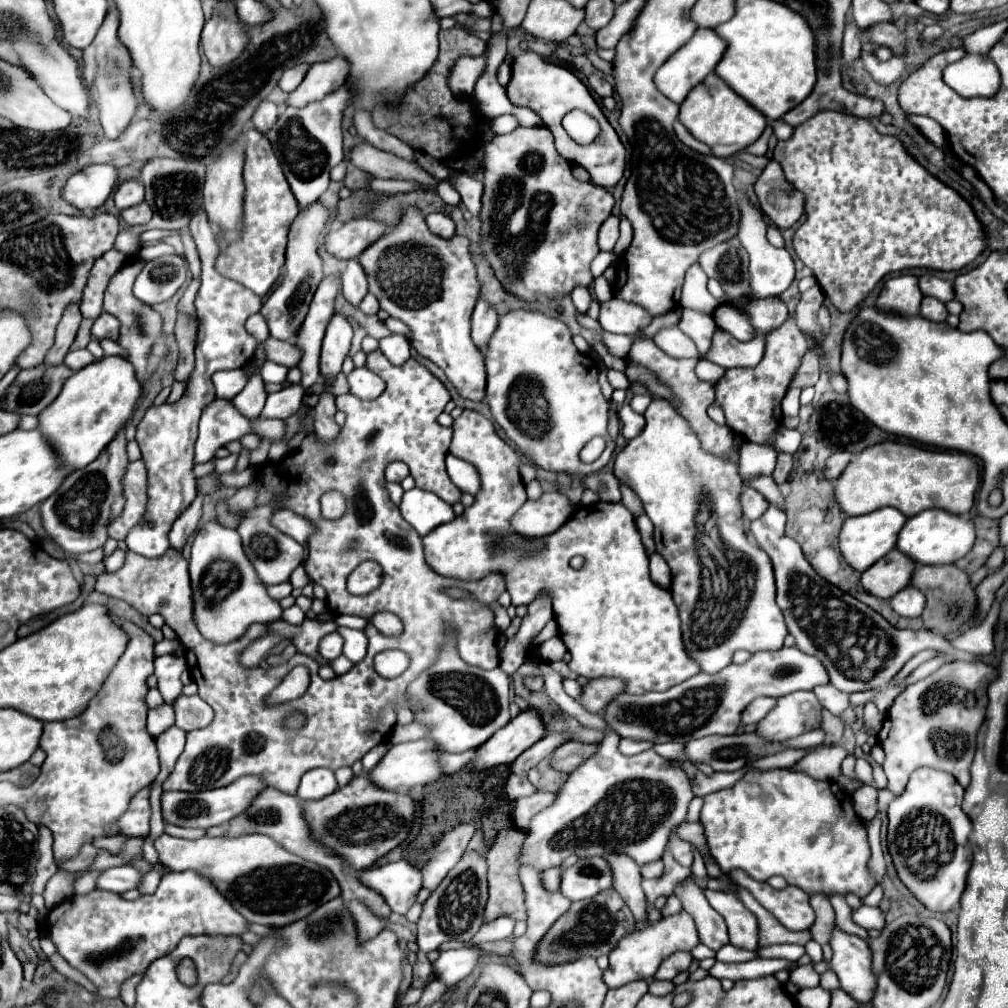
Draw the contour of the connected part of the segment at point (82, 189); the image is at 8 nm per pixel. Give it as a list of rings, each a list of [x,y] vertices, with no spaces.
[[[91,165],[69,177],[63,199],[77,209],[97,209],[117,187],[119,169],[113,165]]]

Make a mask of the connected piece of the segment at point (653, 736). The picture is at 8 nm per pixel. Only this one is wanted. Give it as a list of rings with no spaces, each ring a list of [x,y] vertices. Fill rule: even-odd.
[[[797,647],[753,653],[749,661],[721,669],[719,673],[699,673],[663,693],[629,695],[621,693],[605,709],[605,721],[621,735],[643,741],[691,741],[709,735],[733,735],[743,709],[755,697],[781,697],[801,689],[815,689],[829,683],[829,675],[817,657],[801,653]]]

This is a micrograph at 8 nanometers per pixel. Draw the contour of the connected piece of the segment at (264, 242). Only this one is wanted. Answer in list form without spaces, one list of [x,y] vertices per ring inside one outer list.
[[[249,127],[245,131],[247,149],[245,149],[245,233],[239,241],[225,247],[215,263],[215,269],[223,277],[231,277],[233,281],[241,283],[243,287],[251,289],[257,295],[265,295],[273,283],[277,281],[281,267],[285,263],[285,247],[287,247],[287,233],[293,217],[299,213],[297,199],[289,193],[289,183],[281,173],[279,161],[269,145],[269,139],[257,129]]]

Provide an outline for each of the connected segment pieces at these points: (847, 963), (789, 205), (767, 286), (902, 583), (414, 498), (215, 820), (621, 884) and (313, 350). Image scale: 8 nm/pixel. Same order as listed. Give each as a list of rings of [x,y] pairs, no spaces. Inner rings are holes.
[[[839,929],[833,931],[829,943],[833,947],[833,959],[825,963],[827,969],[831,969],[837,975],[841,989],[849,997],[853,997],[859,1003],[871,1003],[877,987],[877,977],[873,977],[871,969],[873,957],[869,943],[855,935],[847,935]]]
[[[771,159],[755,183],[755,193],[761,211],[779,229],[791,227],[805,213],[805,195],[789,187],[783,167],[779,161]],[[787,185],[787,187],[783,187]]]
[[[739,195],[739,209],[741,209],[741,221],[739,221],[737,237],[749,253],[749,285],[753,285],[753,299],[777,297],[791,285],[791,281],[795,277],[793,259],[785,249],[777,249],[767,241],[765,215],[745,195]]]
[[[893,549],[861,575],[861,583],[875,597],[891,599],[895,593],[899,593],[909,585],[913,569],[915,561],[903,555],[901,551]]]
[[[411,489],[405,491],[401,503],[399,503],[401,517],[415,527],[415,531],[423,537],[441,523],[447,523],[455,518],[453,508],[435,493],[423,491],[423,489]]]
[[[239,777],[237,781],[229,783],[227,787],[211,789],[211,791],[201,791],[201,793],[183,793],[183,791],[165,791],[161,797],[163,805],[163,819],[173,825],[181,827],[199,827],[199,829],[209,829],[213,825],[221,825],[231,821],[233,817],[241,815],[245,809],[249,809],[251,801],[265,791],[267,785],[261,781],[261,777]]]
[[[609,855],[609,865],[613,869],[613,877],[615,877],[615,891],[623,897],[623,901],[629,905],[633,917],[637,923],[645,921],[645,913],[647,913],[647,899],[645,893],[641,889],[641,873],[639,873],[639,865],[625,857],[625,855]]]
[[[335,275],[325,277],[311,301],[307,319],[297,335],[297,347],[303,349],[303,359],[299,363],[299,369],[303,371],[303,381],[301,385],[305,387],[305,395],[309,395],[309,389],[319,381],[319,353],[321,353],[321,343],[325,337],[325,329],[329,319],[335,313],[335,297],[341,291],[341,281]]]

